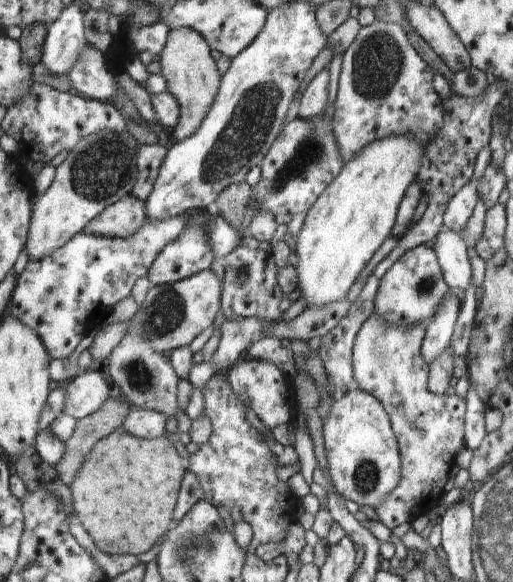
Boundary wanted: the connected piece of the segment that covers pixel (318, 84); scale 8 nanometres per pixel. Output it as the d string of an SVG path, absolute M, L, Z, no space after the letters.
M328 66L316 74L307 89L302 93L297 117L314 120L324 114L328 105Z

